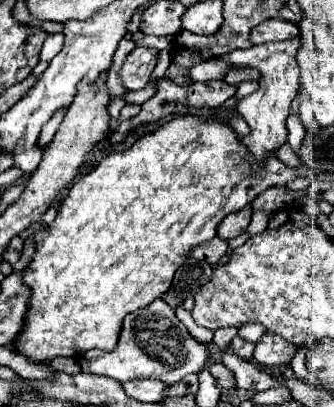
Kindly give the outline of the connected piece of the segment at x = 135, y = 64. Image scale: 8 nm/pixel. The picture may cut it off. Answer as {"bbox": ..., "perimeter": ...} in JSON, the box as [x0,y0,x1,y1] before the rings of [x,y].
{"bbox":[122,47,158,89],"perimeter":[[[136,47],[124,61],[122,83],[126,89],[144,89],[158,63],[158,51],[152,47]]]}

